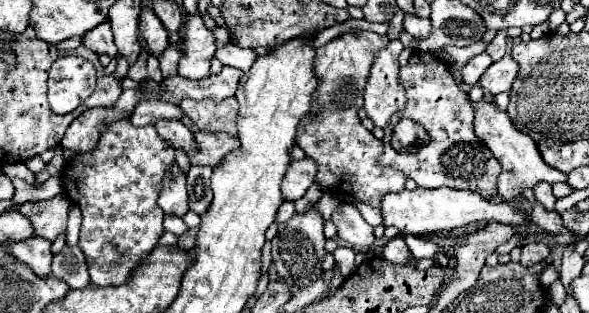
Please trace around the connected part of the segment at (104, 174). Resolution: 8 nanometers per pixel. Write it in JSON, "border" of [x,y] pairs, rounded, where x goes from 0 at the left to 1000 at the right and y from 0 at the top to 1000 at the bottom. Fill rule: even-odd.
{"border":[[[199,383],[185,396],[185,415],[168,441],[168,460],[158,486],[131,492],[121,518],[114,518],[107,543],[110,613],[121,645],[138,658],[141,677],[141,728],[134,748],[134,786],[148,818],[148,850],[154,875],[154,901],[165,914],[199,914],[216,901],[219,869],[267,786],[277,754],[277,696],[280,677],[267,658],[267,633],[273,613],[273,581],[287,550],[287,530],[297,511],[297,479],[273,447],[260,403],[226,403],[219,383]]]}

